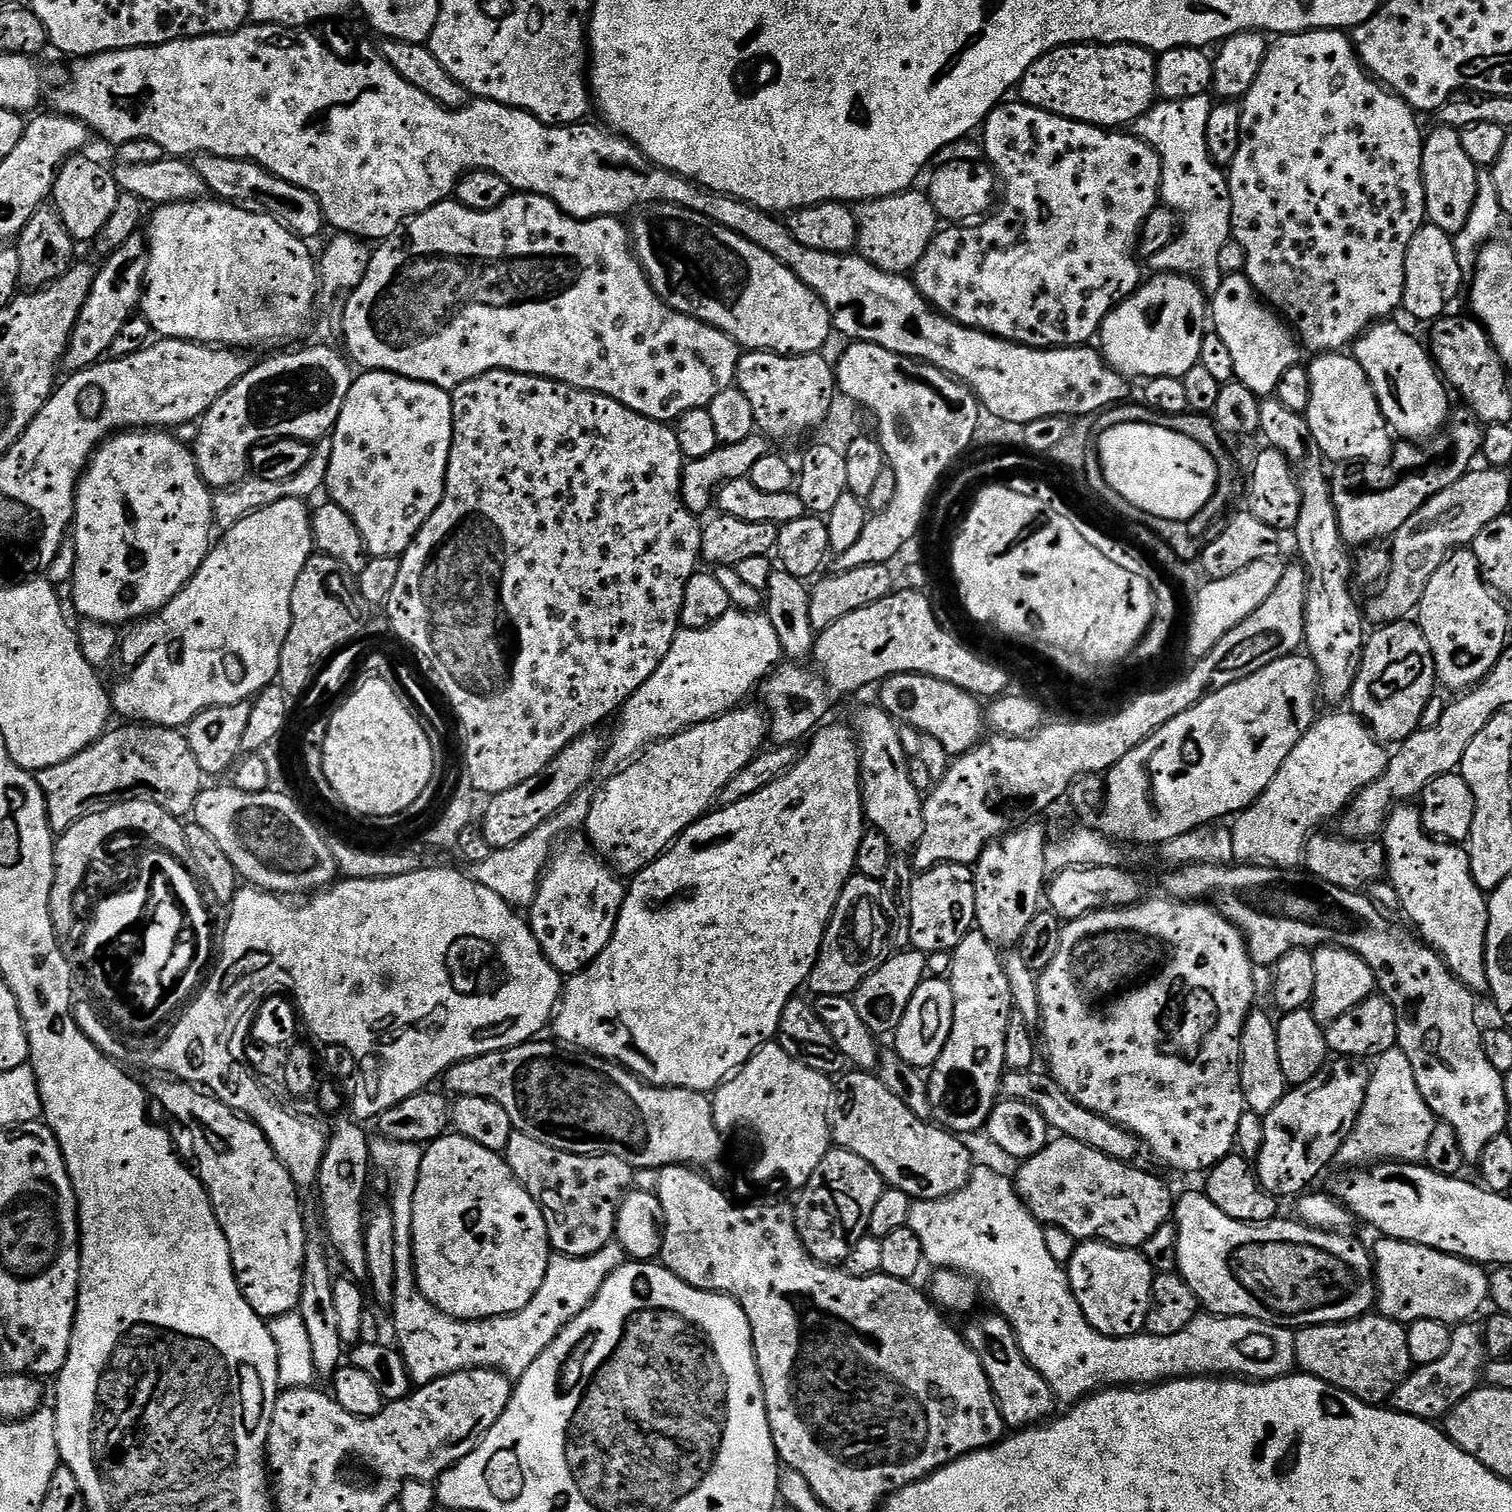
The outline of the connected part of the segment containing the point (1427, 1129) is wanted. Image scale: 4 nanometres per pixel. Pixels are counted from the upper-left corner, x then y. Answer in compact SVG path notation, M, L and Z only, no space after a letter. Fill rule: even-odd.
M1399 1046L1386 1050L1386 1054L1375 1057L1371 1074L1360 1117L1340 1148L1339 1163L1368 1166L1373 1162L1423 1161L1430 1134L1438 1121L1430 1106L1426 1106L1418 1082L1414 1082L1414 1066L1410 1066L1410 1058L1406 1058Z

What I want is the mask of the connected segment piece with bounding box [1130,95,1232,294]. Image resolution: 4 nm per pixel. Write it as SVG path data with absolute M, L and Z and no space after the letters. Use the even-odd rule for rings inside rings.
M1211 95L1199 96L1198 98L1182 98L1181 100L1160 100L1148 109L1146 114L1142 114L1137 120L1132 121L1130 131L1133 136L1140 140L1144 140L1149 146L1156 151L1160 159L1160 200L1163 207L1172 208L1176 211L1177 216L1183 218L1182 227L1179 234L1176 236L1176 241L1170 246L1166 246L1166 250L1156 253L1151 257L1150 264L1152 264L1152 272L1156 274L1179 274L1181 276L1191 276L1197 284L1201 285L1205 293L1211 294L1218 290L1218 286L1223 282L1226 272L1225 269L1220 269L1219 256L1223 254L1224 247L1230 244L1232 240L1232 203L1230 202L1230 190L1228 189L1228 177L1225 169L1221 165L1212 161L1210 150L1206 146L1206 122L1210 122L1210 110L1214 103Z

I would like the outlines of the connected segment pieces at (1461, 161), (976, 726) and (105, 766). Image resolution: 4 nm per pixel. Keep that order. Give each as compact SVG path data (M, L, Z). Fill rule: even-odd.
M1436 126L1432 133L1424 136L1422 174L1427 219L1449 234L1458 233L1474 209L1475 195L1478 194L1478 165L1470 162L1466 150L1462 150L1462 138L1457 129Z
M907 672L901 676L888 677L879 685L878 691L879 707L901 725L909 724L910 727L917 728L917 733L938 738L938 742L946 746L949 757L955 758L971 752L985 739L986 712L981 701L950 682Z
M113 727L105 731L84 752L35 773L53 833L70 830L74 822L90 813L125 800L152 800L175 816L188 818L193 815L198 794L206 787L206 777L202 766L198 766L198 758L194 758L194 750L190 750L187 735L175 728L124 727L128 728Z

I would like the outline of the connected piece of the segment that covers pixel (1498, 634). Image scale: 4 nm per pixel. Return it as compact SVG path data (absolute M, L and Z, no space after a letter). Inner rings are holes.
M1461 546L1449 552L1442 566L1434 570L1420 599L1418 623L1422 634L1426 634L1441 685L1467 690L1479 684L1496 665L1509 643L1508 608L1504 604L1507 603L1482 578L1471 547Z

